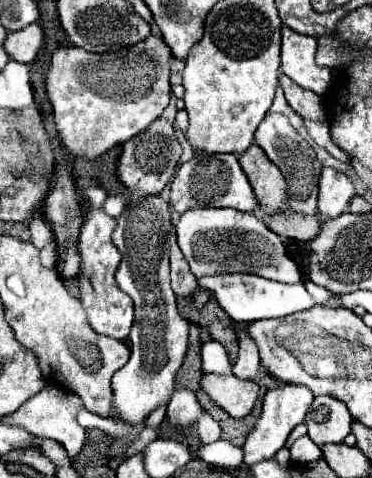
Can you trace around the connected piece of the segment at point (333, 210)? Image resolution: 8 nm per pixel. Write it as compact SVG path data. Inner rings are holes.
M325 167L319 177L319 199L317 211L327 219L339 217L347 211L349 201L355 197L355 185L345 173Z

